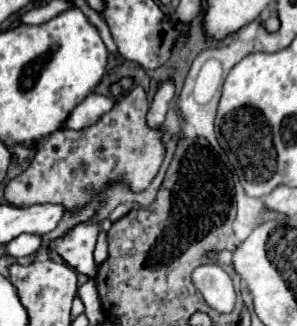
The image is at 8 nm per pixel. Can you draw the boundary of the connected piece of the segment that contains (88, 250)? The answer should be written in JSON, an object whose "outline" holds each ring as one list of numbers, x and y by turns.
{"outline":[[96,219,78,223,64,237,50,241,48,249,58,257,62,257,78,273,94,277,96,263,92,253,94,253,98,231,100,231,100,223]]}

